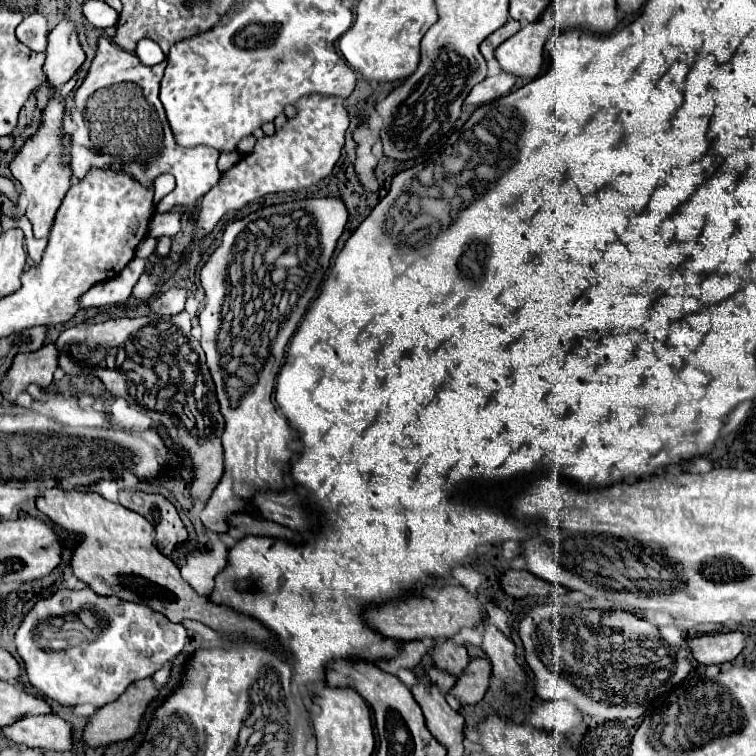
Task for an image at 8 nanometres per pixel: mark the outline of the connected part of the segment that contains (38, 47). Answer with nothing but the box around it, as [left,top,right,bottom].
[16,12,46,52]

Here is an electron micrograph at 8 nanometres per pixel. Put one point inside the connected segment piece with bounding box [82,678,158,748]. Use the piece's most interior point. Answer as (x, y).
(118, 720)

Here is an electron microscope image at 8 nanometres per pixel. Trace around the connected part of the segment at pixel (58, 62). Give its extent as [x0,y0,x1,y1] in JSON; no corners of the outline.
[44,20,84,88]

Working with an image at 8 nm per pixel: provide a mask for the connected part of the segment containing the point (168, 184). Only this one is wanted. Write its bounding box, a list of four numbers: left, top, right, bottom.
[154,176,174,206]

